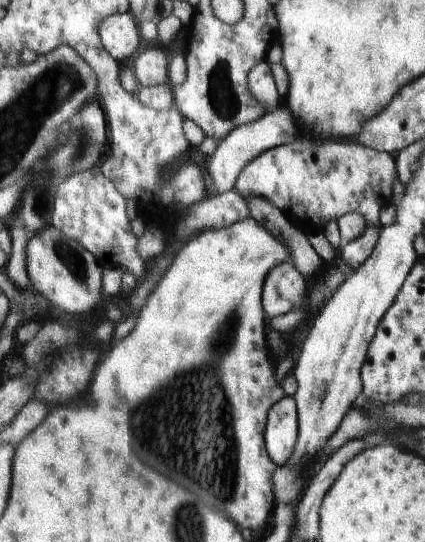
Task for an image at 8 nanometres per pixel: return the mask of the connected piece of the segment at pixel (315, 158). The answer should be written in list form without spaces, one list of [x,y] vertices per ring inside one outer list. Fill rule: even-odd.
[[[305,136],[260,154],[250,165],[244,167],[234,190],[245,200],[252,196],[268,200],[290,222],[302,224],[306,228],[322,227],[327,223],[335,222],[347,213],[356,212],[362,215],[367,225],[381,230],[379,219],[382,216],[382,205],[393,204],[392,185],[395,185],[396,177],[396,165],[392,154],[388,152],[380,153],[375,148],[362,145],[358,141],[321,143]]]

